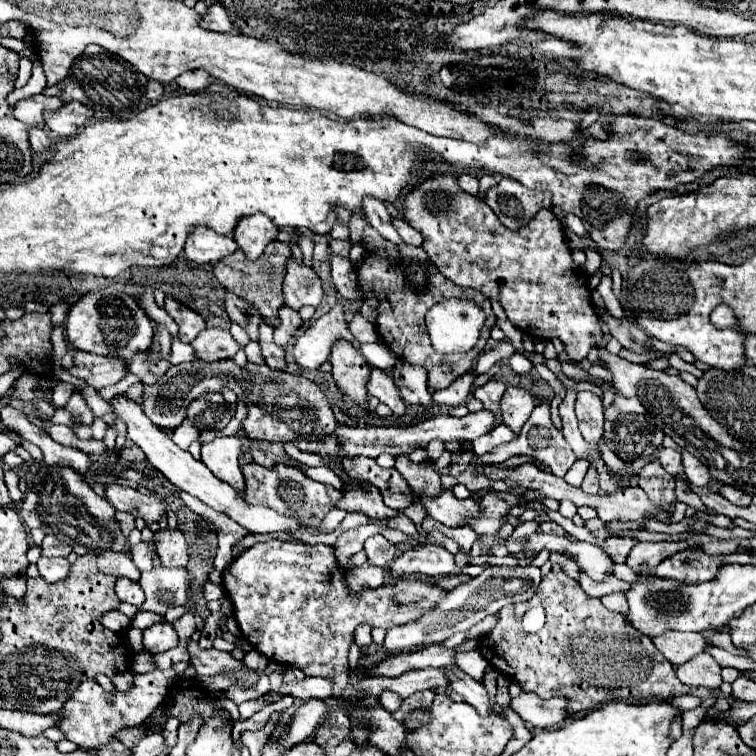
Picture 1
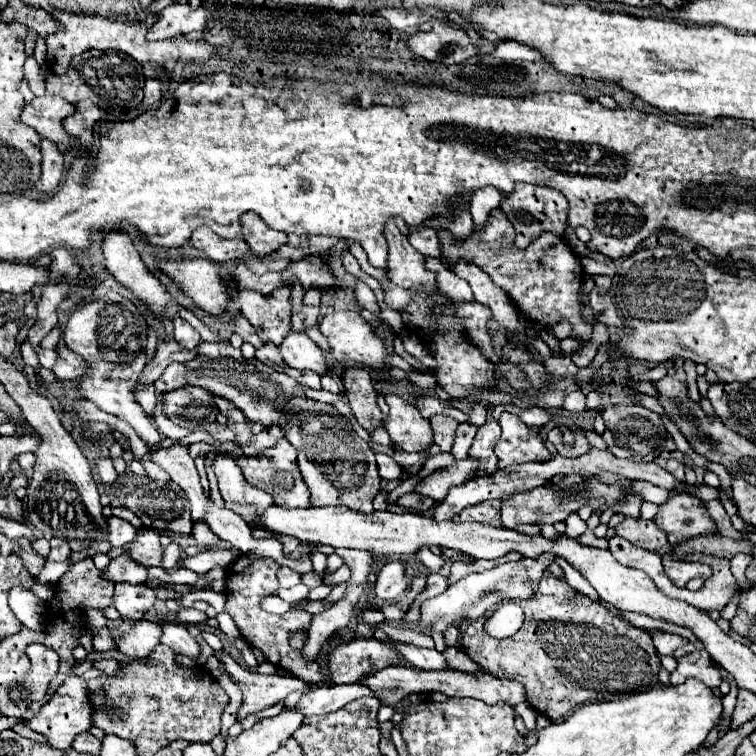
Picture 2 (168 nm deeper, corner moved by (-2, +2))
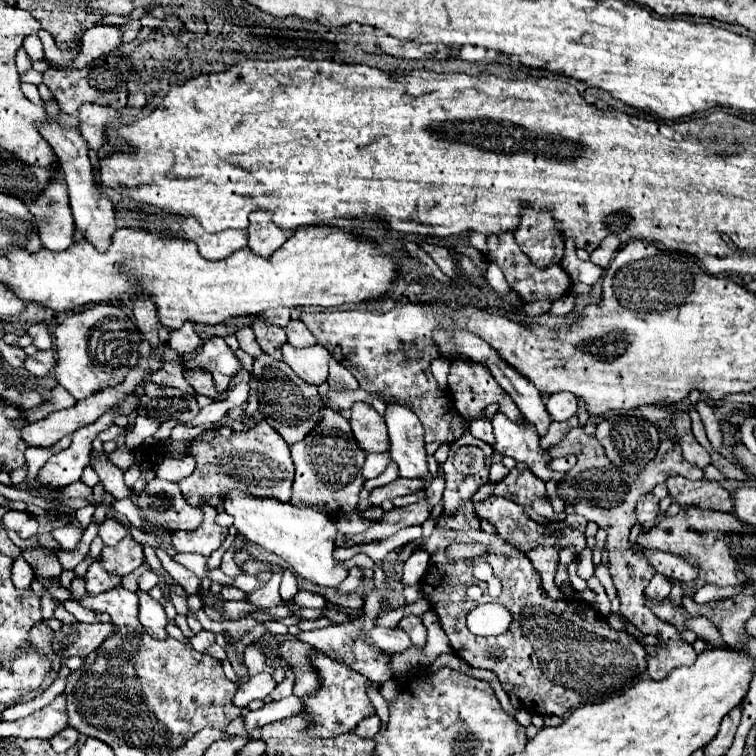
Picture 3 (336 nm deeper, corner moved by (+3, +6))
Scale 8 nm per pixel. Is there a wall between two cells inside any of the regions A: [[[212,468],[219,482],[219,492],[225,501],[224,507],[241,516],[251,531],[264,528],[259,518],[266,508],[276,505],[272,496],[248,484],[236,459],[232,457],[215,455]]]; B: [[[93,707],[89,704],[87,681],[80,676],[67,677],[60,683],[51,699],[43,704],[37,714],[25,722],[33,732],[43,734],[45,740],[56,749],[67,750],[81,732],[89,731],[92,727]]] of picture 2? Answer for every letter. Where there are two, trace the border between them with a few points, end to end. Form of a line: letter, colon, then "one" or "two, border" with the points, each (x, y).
A: one
B: one

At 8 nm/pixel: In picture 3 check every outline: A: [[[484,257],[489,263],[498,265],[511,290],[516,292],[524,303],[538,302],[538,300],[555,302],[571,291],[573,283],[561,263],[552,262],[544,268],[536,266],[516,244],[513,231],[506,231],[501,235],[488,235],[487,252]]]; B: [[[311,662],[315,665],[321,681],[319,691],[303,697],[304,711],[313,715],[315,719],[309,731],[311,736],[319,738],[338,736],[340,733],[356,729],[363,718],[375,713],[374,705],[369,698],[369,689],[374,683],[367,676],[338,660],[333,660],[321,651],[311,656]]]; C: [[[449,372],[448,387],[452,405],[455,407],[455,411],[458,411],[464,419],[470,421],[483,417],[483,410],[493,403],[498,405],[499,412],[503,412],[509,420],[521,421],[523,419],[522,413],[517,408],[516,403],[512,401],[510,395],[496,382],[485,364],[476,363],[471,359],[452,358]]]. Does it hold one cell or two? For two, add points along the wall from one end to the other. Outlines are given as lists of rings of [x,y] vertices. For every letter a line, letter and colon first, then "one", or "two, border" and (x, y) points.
A: one
B: one
C: one

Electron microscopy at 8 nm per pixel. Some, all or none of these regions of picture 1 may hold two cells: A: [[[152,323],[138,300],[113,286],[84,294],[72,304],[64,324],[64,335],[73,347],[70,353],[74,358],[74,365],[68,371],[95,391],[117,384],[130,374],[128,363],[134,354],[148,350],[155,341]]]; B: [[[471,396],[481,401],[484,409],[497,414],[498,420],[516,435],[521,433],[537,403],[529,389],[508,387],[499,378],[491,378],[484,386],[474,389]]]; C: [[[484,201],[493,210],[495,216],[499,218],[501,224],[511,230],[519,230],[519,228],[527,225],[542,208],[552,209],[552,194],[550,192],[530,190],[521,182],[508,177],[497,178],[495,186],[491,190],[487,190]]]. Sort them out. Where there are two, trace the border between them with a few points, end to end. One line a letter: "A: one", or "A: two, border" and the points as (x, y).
A: two, border (73, 349), (81, 349), (99, 355), (121, 357), (128, 362)
B: two, border (508, 387), (498, 402), (500, 420)
C: one

